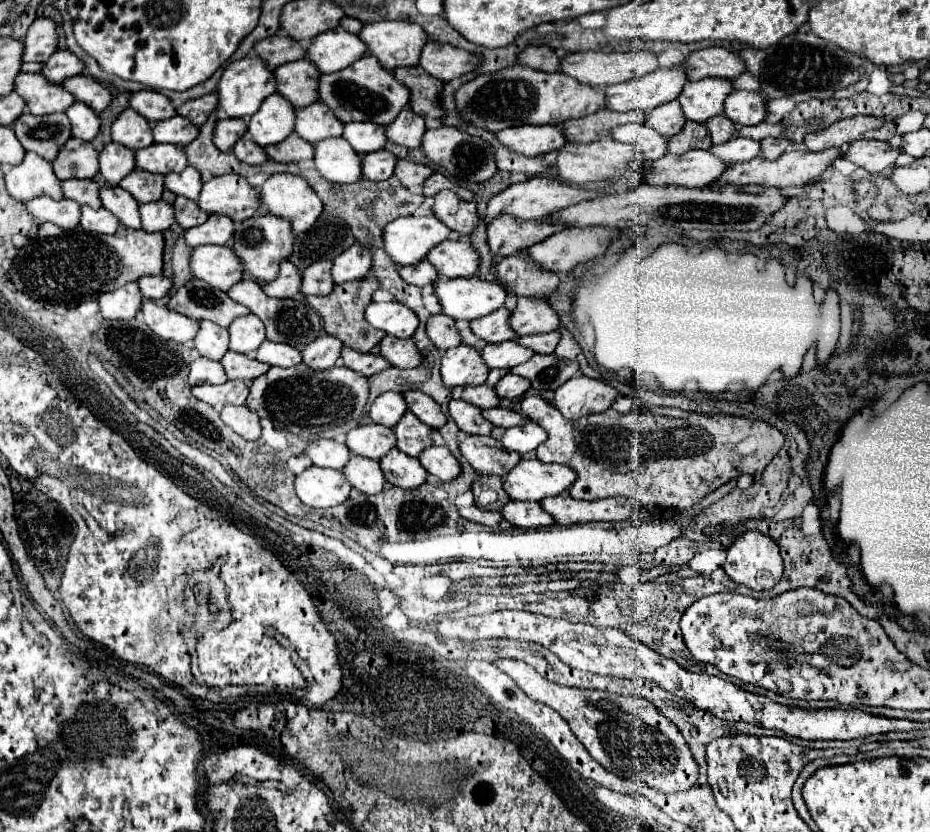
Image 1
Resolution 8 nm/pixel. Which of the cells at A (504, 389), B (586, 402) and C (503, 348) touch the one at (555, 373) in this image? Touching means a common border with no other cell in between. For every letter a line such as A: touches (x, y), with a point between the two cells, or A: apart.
A: touches (522, 377)
B: touches (567, 380)
C: touches (523, 362)

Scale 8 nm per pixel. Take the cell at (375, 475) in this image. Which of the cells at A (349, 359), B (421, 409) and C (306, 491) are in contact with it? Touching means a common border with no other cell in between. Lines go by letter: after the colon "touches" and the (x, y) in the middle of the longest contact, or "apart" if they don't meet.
A: apart
B: apart
C: touches (347, 478)

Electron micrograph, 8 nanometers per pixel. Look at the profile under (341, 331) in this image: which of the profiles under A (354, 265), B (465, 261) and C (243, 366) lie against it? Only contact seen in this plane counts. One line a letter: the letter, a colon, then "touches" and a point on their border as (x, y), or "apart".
A: touches (353, 279)
B: apart
C: apart

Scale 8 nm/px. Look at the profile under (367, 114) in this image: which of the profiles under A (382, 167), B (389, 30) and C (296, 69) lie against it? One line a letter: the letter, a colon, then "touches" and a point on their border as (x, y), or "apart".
A: apart
B: touches (380, 61)
C: touches (318, 87)

